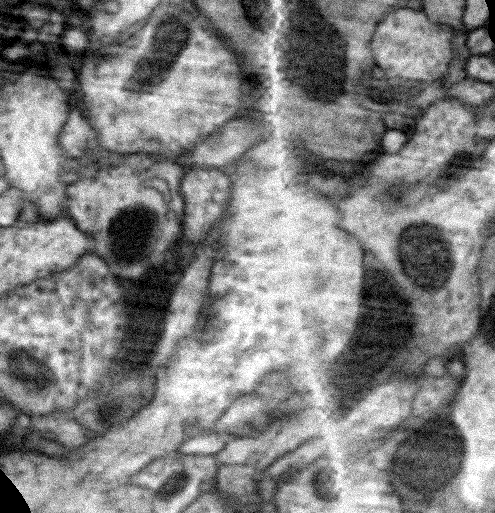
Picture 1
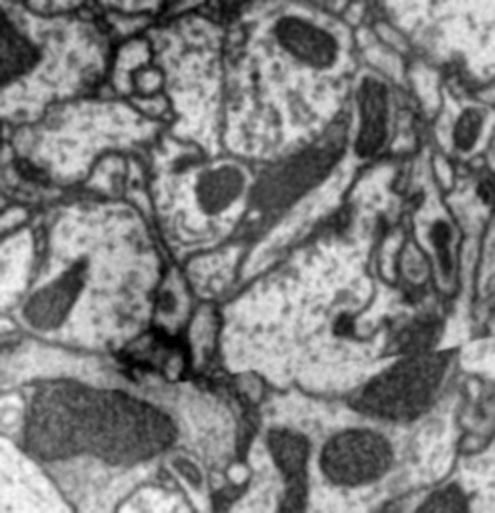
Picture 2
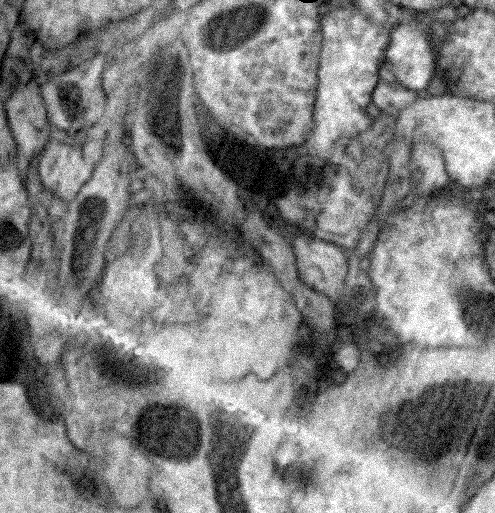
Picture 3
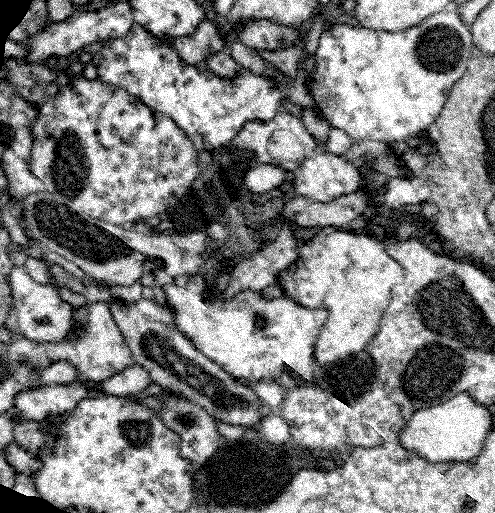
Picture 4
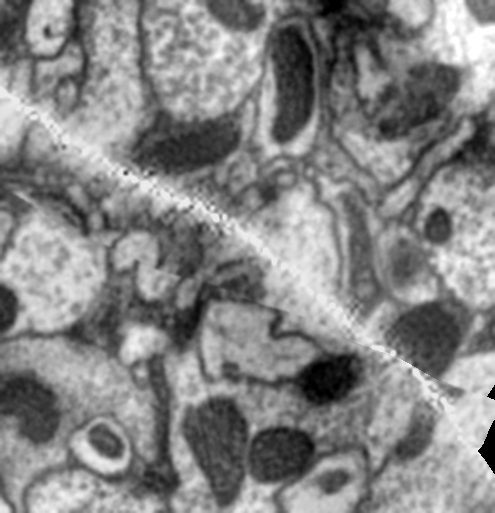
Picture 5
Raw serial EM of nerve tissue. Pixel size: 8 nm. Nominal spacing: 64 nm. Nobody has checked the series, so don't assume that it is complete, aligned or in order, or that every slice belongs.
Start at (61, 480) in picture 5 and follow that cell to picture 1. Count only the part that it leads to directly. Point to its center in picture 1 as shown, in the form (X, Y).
(407, 44)

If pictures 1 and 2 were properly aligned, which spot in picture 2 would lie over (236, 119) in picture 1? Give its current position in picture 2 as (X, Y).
(154, 330)

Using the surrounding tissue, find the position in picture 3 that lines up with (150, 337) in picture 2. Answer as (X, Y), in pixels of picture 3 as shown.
(374, 330)

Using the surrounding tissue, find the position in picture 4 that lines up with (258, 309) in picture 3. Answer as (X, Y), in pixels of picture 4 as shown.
(336, 254)

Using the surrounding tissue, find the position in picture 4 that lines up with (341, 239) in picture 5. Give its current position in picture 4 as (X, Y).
(191, 351)

